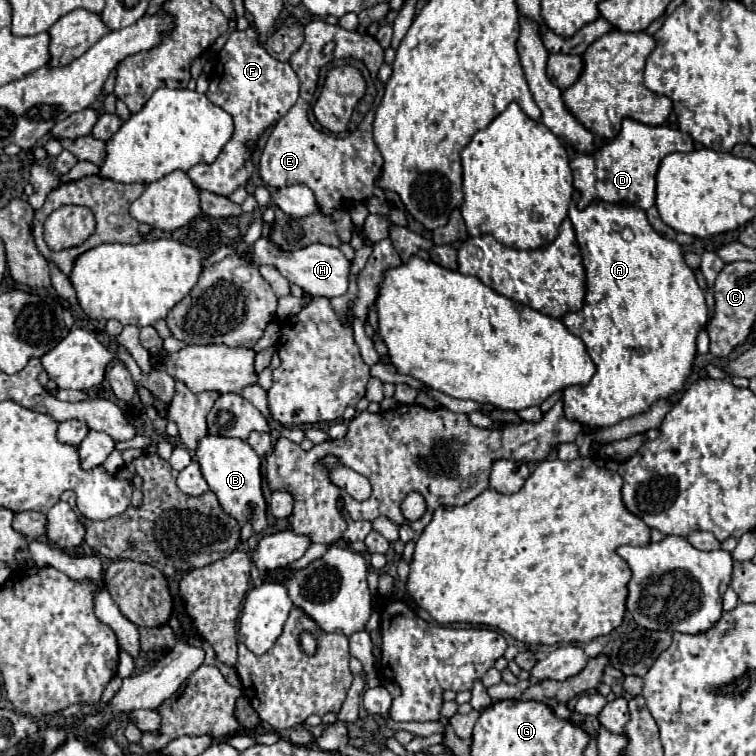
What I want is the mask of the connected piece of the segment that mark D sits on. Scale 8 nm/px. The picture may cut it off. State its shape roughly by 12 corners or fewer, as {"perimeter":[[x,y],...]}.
{"perimeter":[[625,118],[593,154],[569,146],[579,210],[649,210],[655,174],[689,134]]}

